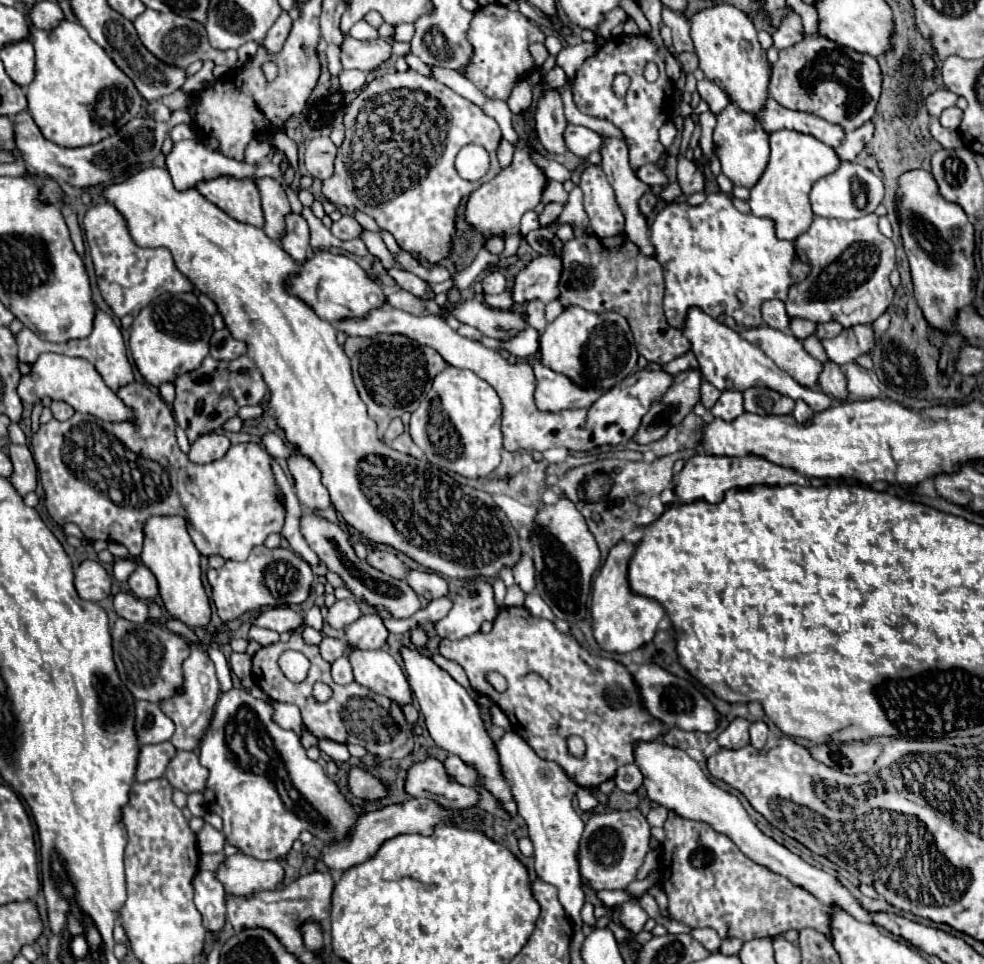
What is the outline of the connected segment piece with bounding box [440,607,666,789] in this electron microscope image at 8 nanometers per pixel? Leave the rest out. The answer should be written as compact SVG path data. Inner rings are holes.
M504 607L496 619L492 631L486 635L478 631L476 635L462 639L462 641L450 641L442 639L440 643L440 655L446 659L458 663L472 687L488 697L492 703L496 703L506 717L510 719L514 731L524 737L524 741L536 751L538 757L556 761L562 769L566 769L566 775L584 789L598 787L606 779L612 779L616 775L616 769L628 763L634 763L634 749L642 741L658 741L664 735L664 725L656 717L652 717L640 699L638 685L632 677L632 673L614 659L604 659L598 655L592 655L588 649L584 649L574 637L562 635L552 621L532 617L528 609L524 607ZM498 671L508 681L508 691L498 693L492 689L492 685L486 681L486 673ZM570 735L580 735L586 741L586 755L584 759L572 757L566 747L566 739Z

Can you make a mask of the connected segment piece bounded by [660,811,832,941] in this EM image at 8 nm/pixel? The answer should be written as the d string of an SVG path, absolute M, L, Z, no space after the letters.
M670 811L664 831L666 831L666 841L662 843L660 883L664 893L668 895L670 915L676 921L686 923L690 927L710 927L722 939L740 937L744 941L750 941L758 937L774 937L788 929L800 931L806 927L812 927L822 935L826 935L826 939L832 939L828 907L824 907L814 895L808 895L808 891L792 885L782 875L776 875L766 867L748 859L726 835L714 831L708 823L690 821Z

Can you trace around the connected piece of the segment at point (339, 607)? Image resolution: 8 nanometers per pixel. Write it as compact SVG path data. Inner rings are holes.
M354 599L336 601L328 609L328 623L334 629L348 629L360 617L362 617L362 611L360 611L360 607L358 607L358 603Z

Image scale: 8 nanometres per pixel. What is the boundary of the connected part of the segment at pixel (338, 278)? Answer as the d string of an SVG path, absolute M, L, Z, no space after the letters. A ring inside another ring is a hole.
M316 251L312 259L300 265L298 275L292 275L292 279L288 279L288 285L292 295L300 297L314 309L320 319L326 319L330 323L366 317L372 309L386 305L386 295L378 281L374 281L354 259L346 255L334 255L330 251Z

